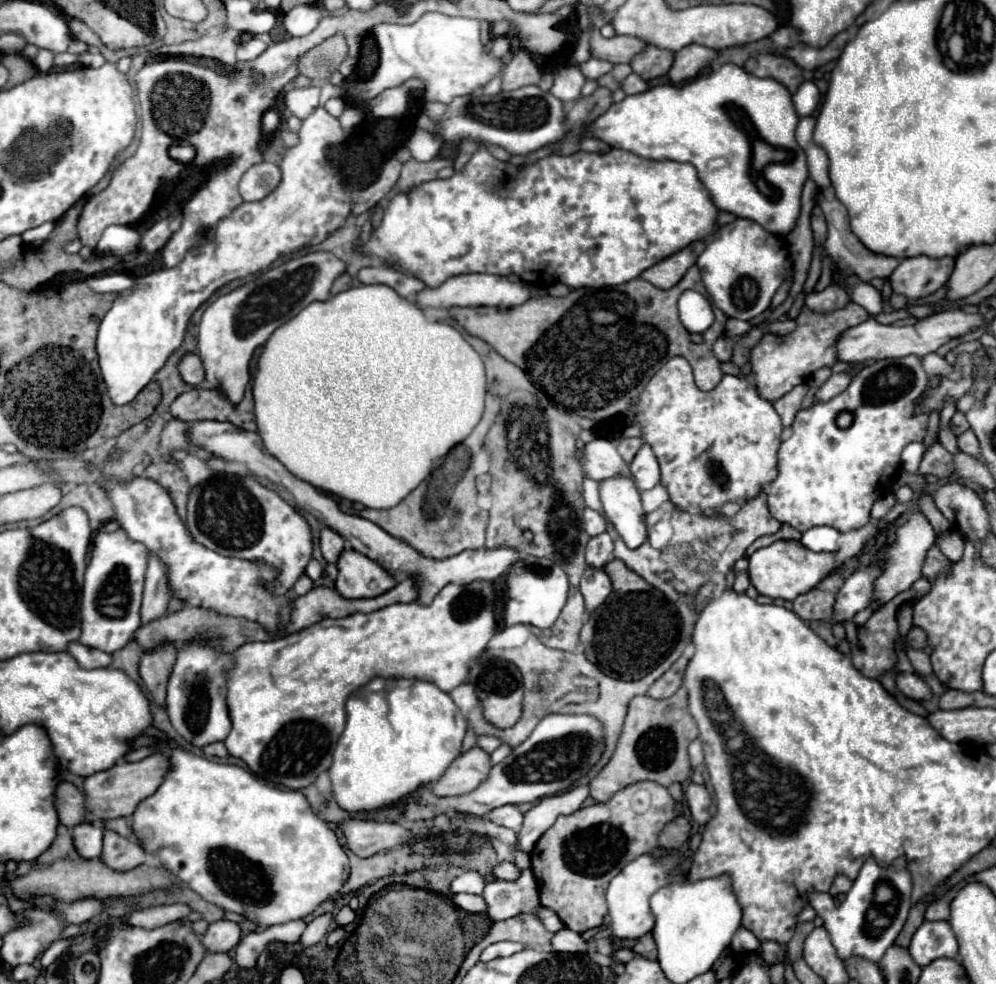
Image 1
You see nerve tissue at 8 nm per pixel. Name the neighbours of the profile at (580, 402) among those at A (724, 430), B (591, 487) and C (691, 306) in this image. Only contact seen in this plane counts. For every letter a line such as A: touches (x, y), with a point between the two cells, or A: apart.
A: touches (692, 375)
B: apart
C: touches (678, 310)

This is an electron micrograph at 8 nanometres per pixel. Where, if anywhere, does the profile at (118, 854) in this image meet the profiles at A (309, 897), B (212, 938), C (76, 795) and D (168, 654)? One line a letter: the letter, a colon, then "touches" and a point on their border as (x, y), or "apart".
A: touches (140, 845)
B: apart
C: apart
D: apart

